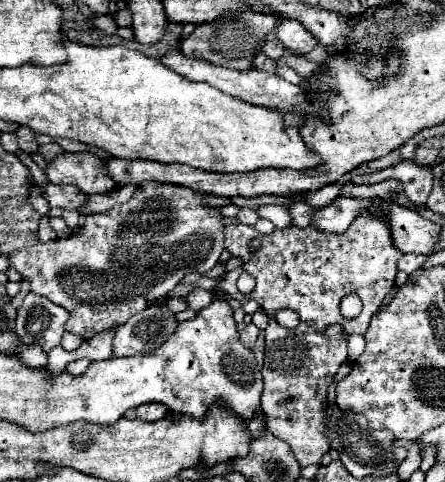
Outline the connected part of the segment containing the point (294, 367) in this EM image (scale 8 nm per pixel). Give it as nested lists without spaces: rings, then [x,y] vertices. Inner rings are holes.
[[[375,204],[365,208],[343,234],[325,234],[315,228],[295,226],[273,230],[271,234],[257,234],[253,226],[227,224],[225,248],[233,256],[243,258],[241,272],[249,272],[257,284],[251,294],[243,294],[237,288],[241,274],[227,274],[221,280],[221,290],[239,302],[255,300],[269,316],[265,328],[265,366],[261,370],[265,382],[261,408],[267,414],[269,432],[289,444],[301,466],[321,464],[323,454],[331,450],[325,426],[327,388],[339,366],[347,360],[347,340],[329,340],[323,334],[325,326],[341,324],[347,334],[363,334],[373,312],[381,306],[395,282],[397,262],[403,252],[393,244],[391,226],[383,208]],[[253,240],[261,242],[257,250],[249,250],[249,242]],[[349,292],[359,294],[363,300],[363,310],[353,320],[345,320],[339,314],[339,300]],[[281,308],[299,314],[295,328],[283,328],[275,320]]]

